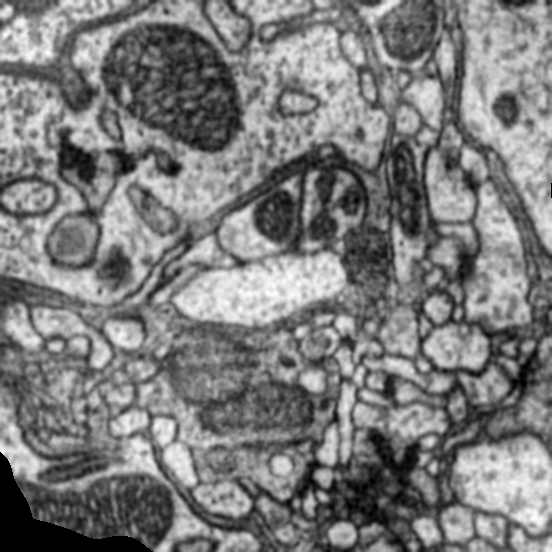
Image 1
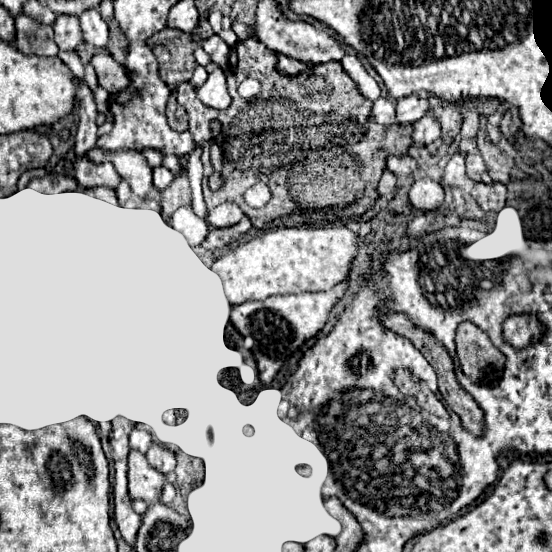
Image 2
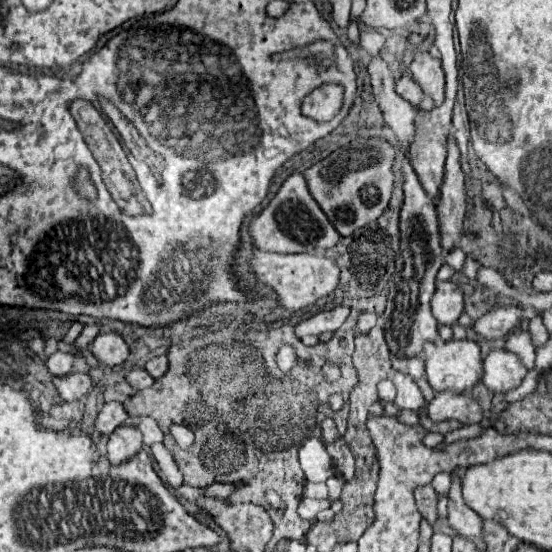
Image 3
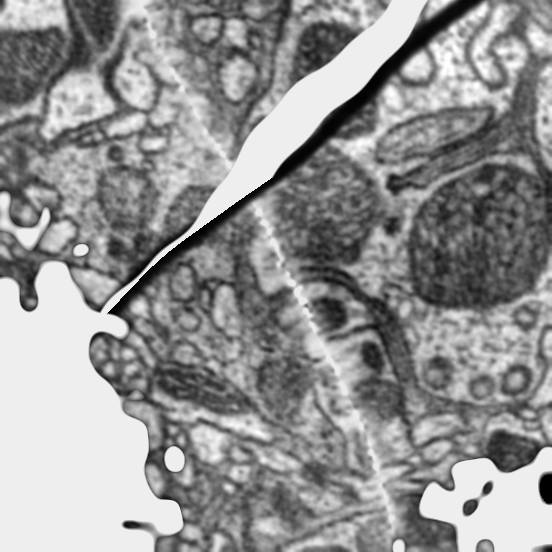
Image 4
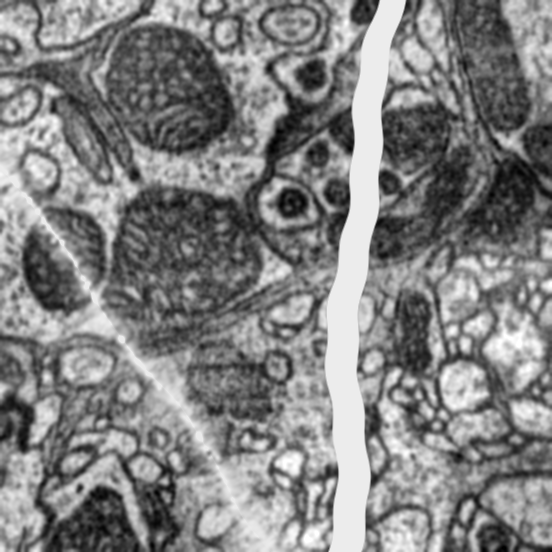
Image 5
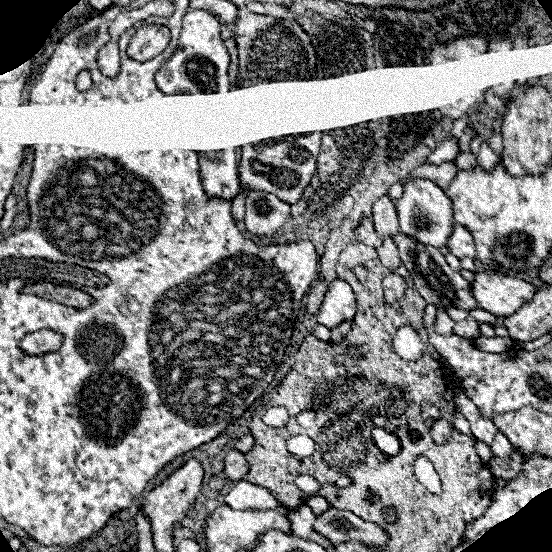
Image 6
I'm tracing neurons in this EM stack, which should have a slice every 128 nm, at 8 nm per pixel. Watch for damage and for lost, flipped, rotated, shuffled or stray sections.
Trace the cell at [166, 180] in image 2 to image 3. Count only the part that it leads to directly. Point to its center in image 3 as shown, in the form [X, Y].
[386, 390]

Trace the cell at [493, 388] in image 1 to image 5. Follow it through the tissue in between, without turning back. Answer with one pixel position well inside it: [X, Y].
[518, 349]

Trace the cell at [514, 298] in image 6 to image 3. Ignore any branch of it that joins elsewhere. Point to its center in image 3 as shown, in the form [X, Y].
[457, 366]

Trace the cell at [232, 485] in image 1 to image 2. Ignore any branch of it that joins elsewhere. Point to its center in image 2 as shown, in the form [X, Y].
[297, 39]

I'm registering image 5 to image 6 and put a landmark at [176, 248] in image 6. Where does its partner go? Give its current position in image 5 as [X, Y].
[196, 163]

